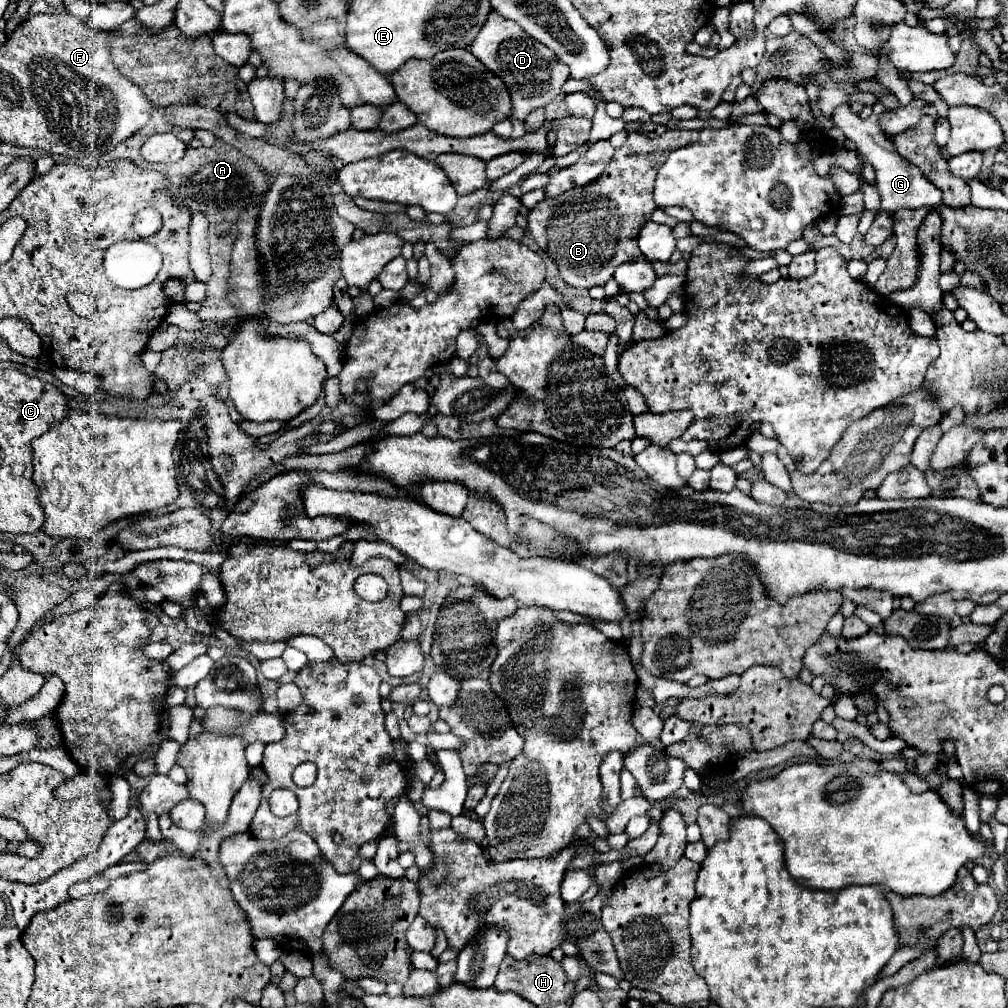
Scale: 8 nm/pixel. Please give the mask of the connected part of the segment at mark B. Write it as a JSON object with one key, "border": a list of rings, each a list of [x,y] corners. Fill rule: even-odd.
{"border":[[[642,127],[628,133],[626,143],[614,151],[610,165],[604,173],[588,183],[576,185],[554,199],[544,199],[536,203],[528,213],[528,231],[538,245],[540,255],[548,255],[560,269],[562,279],[578,289],[590,289],[594,285],[604,285],[614,269],[628,261],[638,261],[644,255],[636,245],[640,229],[650,221],[656,203],[652,199],[652,185],[658,169],[670,151],[684,147],[698,139],[698,131],[668,129],[660,137],[646,137]],[[644,147],[668,147],[650,149],[646,155],[634,153],[634,149]]]}

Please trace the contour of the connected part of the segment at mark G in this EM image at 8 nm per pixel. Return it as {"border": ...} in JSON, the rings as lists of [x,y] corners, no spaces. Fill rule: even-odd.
{"border":[[[846,103],[834,109],[832,121],[838,129],[842,129],[846,139],[852,141],[856,145],[856,149],[876,169],[876,187],[882,197],[882,211],[894,215],[900,209],[920,209],[920,207],[930,207],[930,205],[942,203],[940,189],[936,185],[932,185],[926,177],[922,177],[922,173],[912,163],[904,161],[904,157],[900,157],[896,153],[892,141],[888,141],[884,137],[884,133],[880,133],[880,125],[876,125],[876,121],[864,123],[856,113],[852,113],[850,105],[846,105]]]}

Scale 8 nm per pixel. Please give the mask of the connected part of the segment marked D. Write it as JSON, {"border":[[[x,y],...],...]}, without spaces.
{"border":[[[498,13],[488,15],[484,29],[480,29],[480,37],[476,37],[476,41],[468,47],[468,51],[478,61],[482,61],[486,69],[490,69],[504,81],[512,97],[510,119],[524,121],[530,111],[550,103],[560,93],[562,83],[570,77],[568,67],[560,63],[558,57],[546,45],[534,41],[514,21],[508,21]]]}

